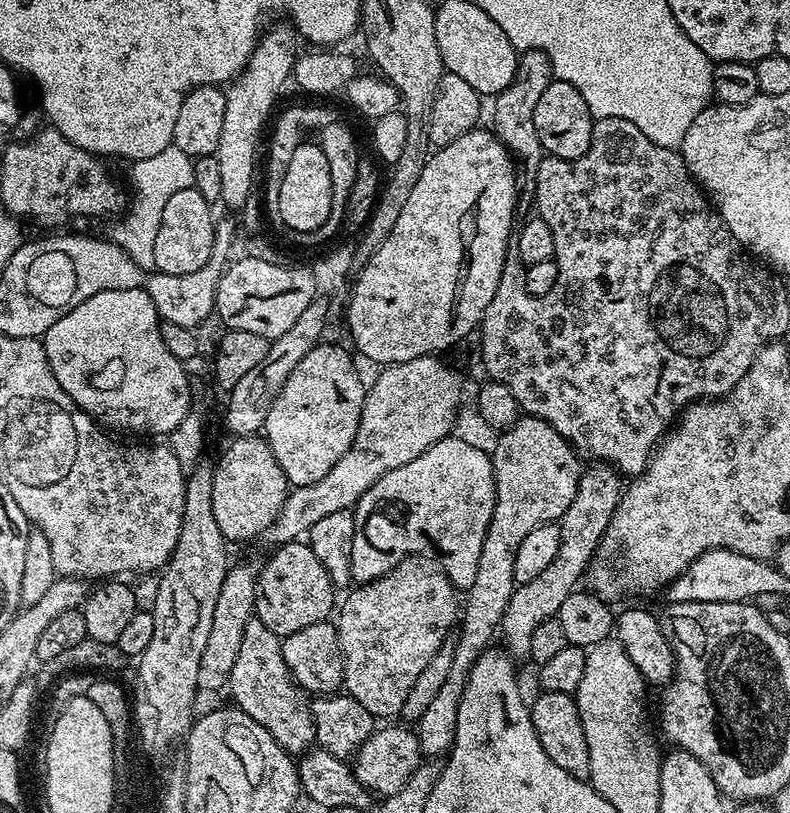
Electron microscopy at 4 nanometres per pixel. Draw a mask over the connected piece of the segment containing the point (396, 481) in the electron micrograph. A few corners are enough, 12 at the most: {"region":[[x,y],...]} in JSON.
{"region":[[449,434],[354,506],[352,578],[425,532],[474,586],[496,506],[491,455]]}

